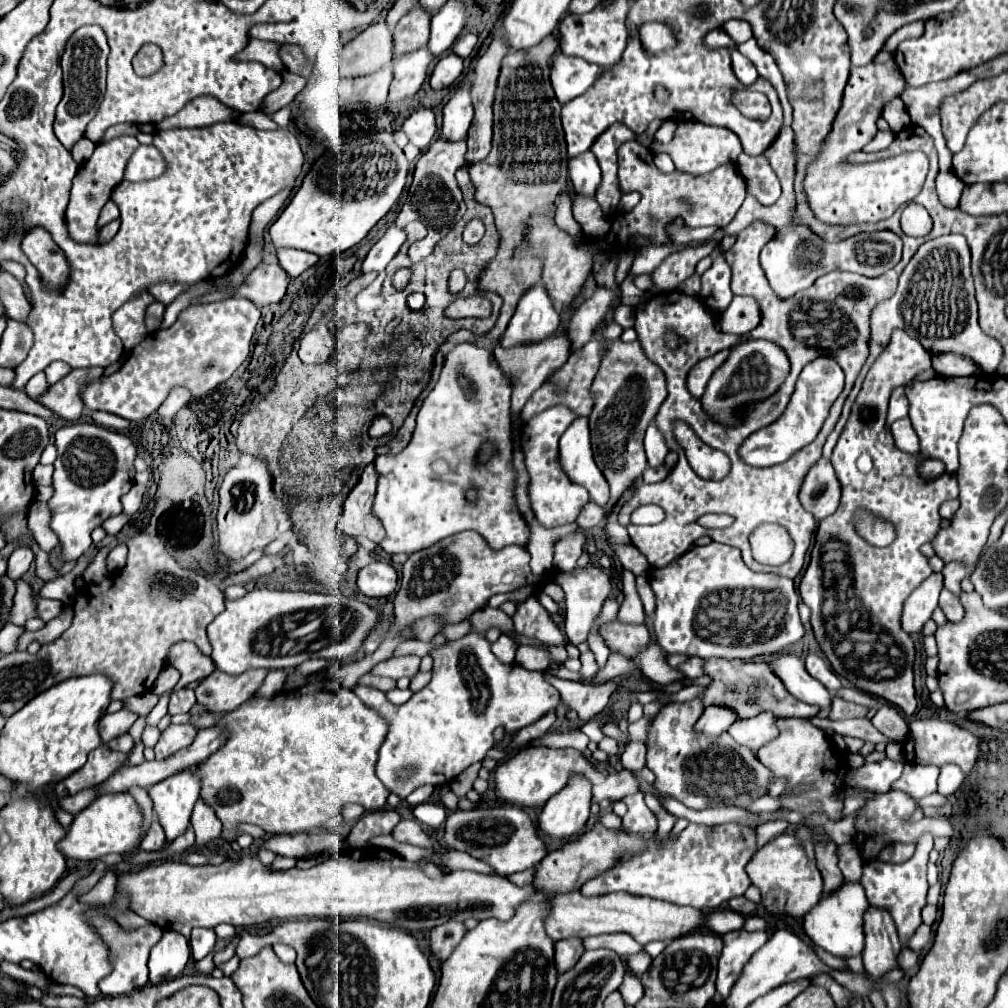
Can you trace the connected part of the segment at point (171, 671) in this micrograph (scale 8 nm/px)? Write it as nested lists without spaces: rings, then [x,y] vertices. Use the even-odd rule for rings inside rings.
[[[165,668],[165,670],[161,670],[159,678],[155,680],[153,692],[159,696],[159,694],[163,694],[163,692],[167,692],[167,690],[175,688],[175,684],[179,682],[179,678],[181,678],[181,674],[179,674],[179,670],[177,670],[177,668]]]

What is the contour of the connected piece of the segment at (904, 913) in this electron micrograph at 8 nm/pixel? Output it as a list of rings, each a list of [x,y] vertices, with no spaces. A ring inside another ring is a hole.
[[[921,836],[917,840],[917,850],[915,850],[911,860],[907,860],[903,864],[867,862],[863,866],[861,884],[867,892],[867,900],[869,900],[869,904],[883,906],[891,912],[903,946],[905,946],[907,938],[911,938],[911,934],[921,924],[921,910],[927,904],[925,902],[925,894],[927,894],[927,858],[929,858],[931,850],[933,850],[933,838],[931,836]]]

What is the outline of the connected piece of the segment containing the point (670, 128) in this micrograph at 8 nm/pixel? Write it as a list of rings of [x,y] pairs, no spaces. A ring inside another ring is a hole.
[[[665,122],[653,136],[653,142],[659,142],[659,144],[669,144],[669,140],[673,138],[673,132],[675,132],[677,124],[675,122]]]

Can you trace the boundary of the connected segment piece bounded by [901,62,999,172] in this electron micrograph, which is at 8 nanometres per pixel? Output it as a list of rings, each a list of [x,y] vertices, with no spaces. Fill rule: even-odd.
[[[989,62],[987,66],[981,66],[981,68],[975,68],[975,70],[965,70],[965,72],[959,72],[957,76],[953,76],[953,78],[949,78],[949,80],[931,82],[931,84],[925,84],[925,86],[921,86],[921,88],[911,88],[911,86],[907,86],[907,90],[903,92],[903,96],[901,96],[901,98],[903,98],[903,104],[905,104],[905,108],[907,108],[907,112],[909,112],[911,120],[913,120],[913,124],[917,124],[917,126],[925,128],[925,130],[933,136],[933,140],[935,140],[935,148],[937,148],[937,152],[939,152],[939,170],[941,170],[941,172],[951,172],[951,158],[953,158],[951,150],[949,150],[949,148],[947,148],[947,144],[945,144],[943,132],[941,132],[939,106],[941,106],[943,98],[953,96],[953,94],[957,94],[957,92],[961,92],[961,90],[969,88],[973,82],[977,82],[977,80],[981,80],[981,78],[987,78],[987,76],[997,74],[997,72],[999,72],[999,68],[997,68],[997,66],[999,66],[997,62]]]

